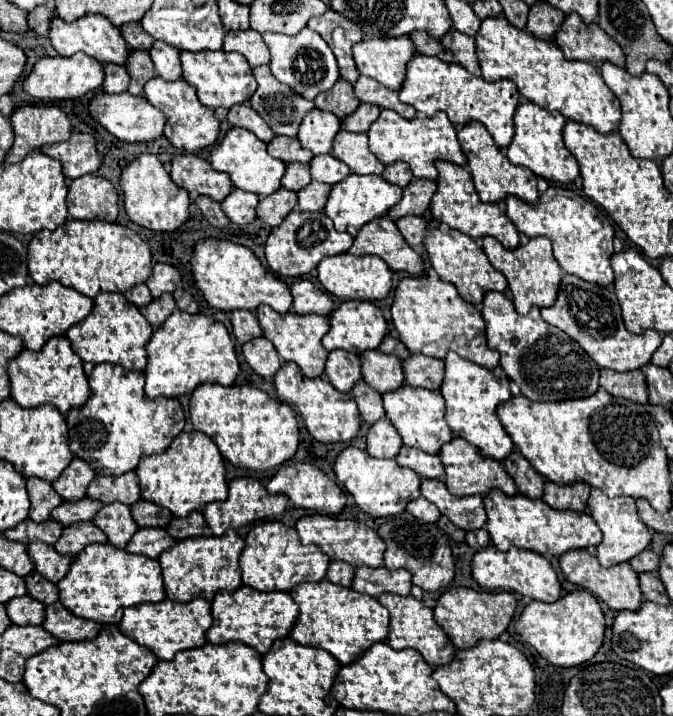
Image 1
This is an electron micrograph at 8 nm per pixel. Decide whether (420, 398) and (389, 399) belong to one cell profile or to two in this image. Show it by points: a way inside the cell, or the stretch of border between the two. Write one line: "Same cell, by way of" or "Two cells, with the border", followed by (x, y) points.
Same cell, by way of (404, 395)

